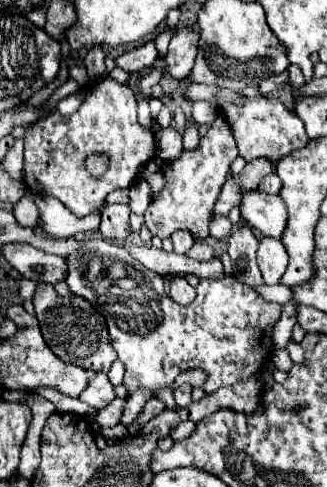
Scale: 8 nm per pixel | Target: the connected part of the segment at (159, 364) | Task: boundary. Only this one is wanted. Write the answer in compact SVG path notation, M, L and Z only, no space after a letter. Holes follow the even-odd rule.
M84 239L80 247L64 259L68 265L64 279L68 289L94 303L106 317L112 347L126 365L124 383L130 391L138 387L156 391L172 385L178 373L200 367L208 373L204 391L212 393L218 387L234 385L256 375L272 355L272 327L282 307L264 301L254 289L232 277L218 281L202 279L194 303L182 307L166 295L158 273L130 259L128 251L116 243L106 239ZM104 261L106 273L118 271L118 277L104 275Z

